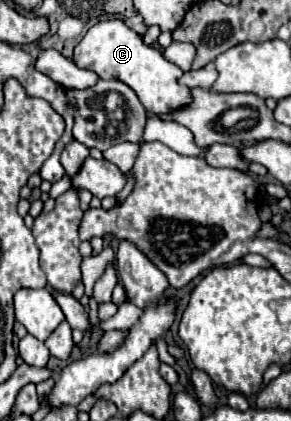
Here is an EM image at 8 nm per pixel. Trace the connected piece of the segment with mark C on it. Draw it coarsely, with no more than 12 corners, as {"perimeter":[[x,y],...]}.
{"perimeter":[[122,19],[92,25],[74,63],[120,79],[146,111],[190,105],[184,71]]}

